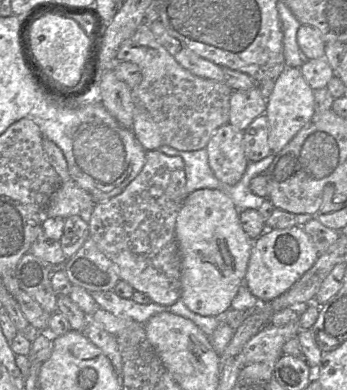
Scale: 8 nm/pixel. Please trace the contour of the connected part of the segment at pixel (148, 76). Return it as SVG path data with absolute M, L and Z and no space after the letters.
M142 23L134 35L120 47L116 62L131 62L141 69L142 80L132 90L136 110L145 110L159 129L163 145L179 151L197 151L207 147L213 133L229 121L233 90L223 82L202 78L182 67L156 40L148 24Z

